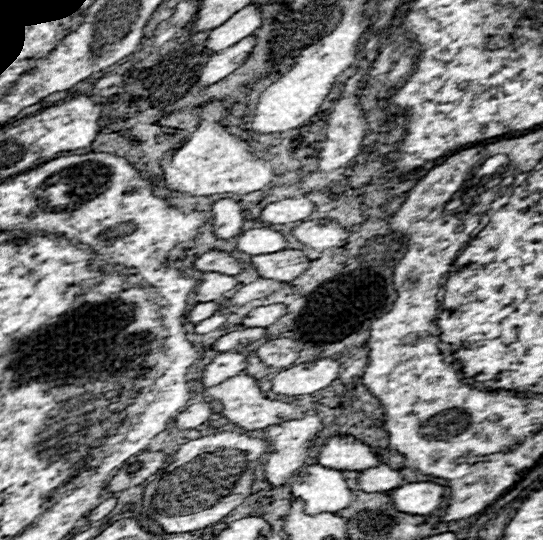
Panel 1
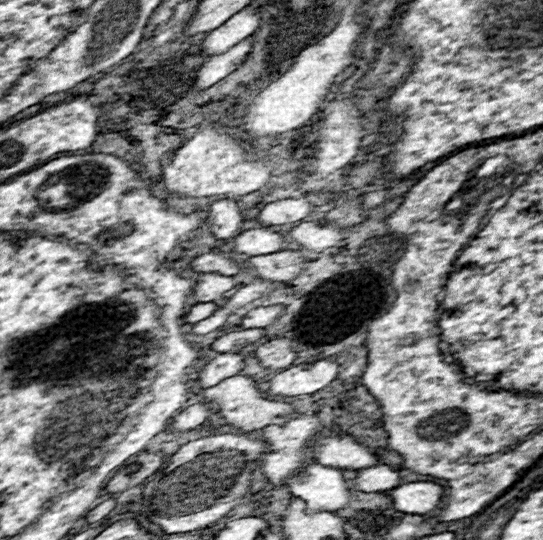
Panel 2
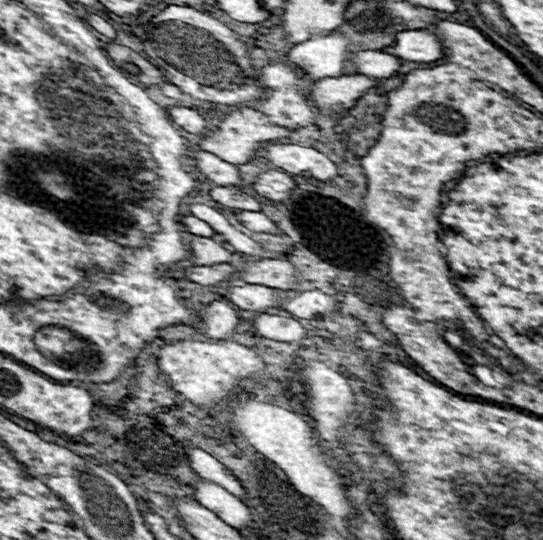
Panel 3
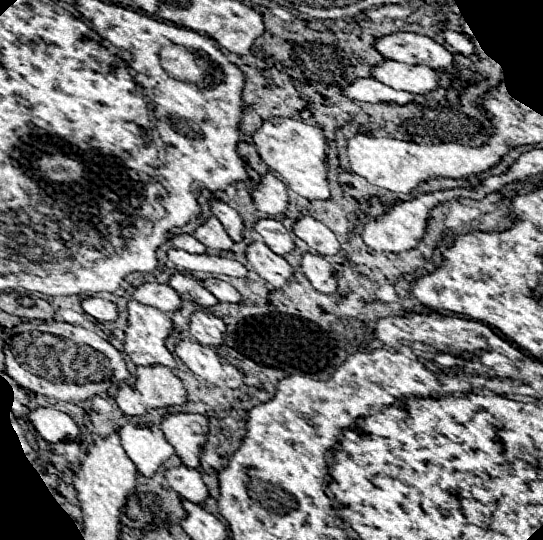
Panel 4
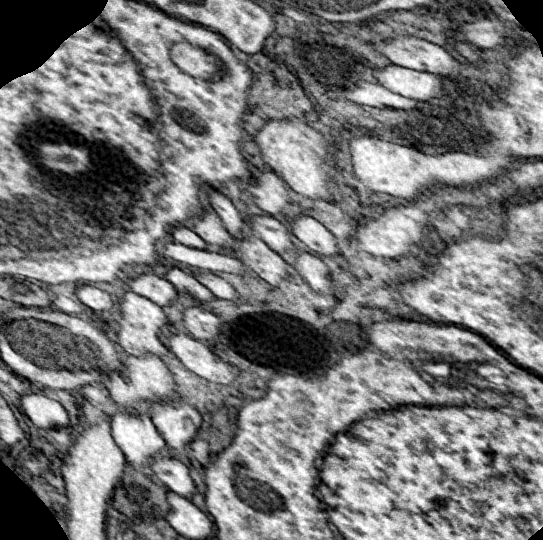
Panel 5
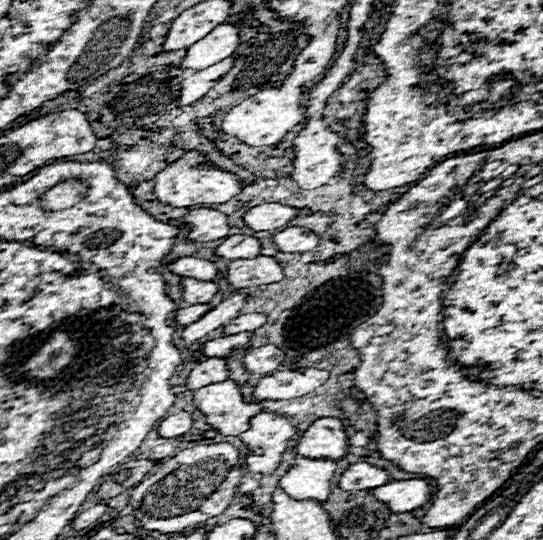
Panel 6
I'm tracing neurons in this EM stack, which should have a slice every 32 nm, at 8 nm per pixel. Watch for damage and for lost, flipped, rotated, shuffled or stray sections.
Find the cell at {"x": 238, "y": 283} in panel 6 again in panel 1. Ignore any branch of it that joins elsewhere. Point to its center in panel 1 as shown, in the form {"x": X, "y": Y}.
{"x": 288, "y": 265}

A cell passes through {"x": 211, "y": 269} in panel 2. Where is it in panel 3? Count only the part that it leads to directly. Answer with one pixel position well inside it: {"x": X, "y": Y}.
{"x": 213, "y": 275}

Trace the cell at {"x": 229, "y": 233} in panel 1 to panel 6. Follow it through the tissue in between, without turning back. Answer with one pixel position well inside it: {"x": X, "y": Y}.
{"x": 204, "y": 224}

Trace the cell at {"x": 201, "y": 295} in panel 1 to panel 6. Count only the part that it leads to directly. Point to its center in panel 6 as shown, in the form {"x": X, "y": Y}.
{"x": 195, "y": 292}

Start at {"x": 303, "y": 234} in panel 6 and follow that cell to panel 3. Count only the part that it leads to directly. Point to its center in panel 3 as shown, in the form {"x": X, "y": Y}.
{"x": 313, "y": 304}

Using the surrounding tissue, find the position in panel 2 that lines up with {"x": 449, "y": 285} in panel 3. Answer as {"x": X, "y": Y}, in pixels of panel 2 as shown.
{"x": 450, "y": 258}

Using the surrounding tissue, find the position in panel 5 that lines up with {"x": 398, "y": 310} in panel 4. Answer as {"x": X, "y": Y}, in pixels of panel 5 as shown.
{"x": 396, "y": 316}

